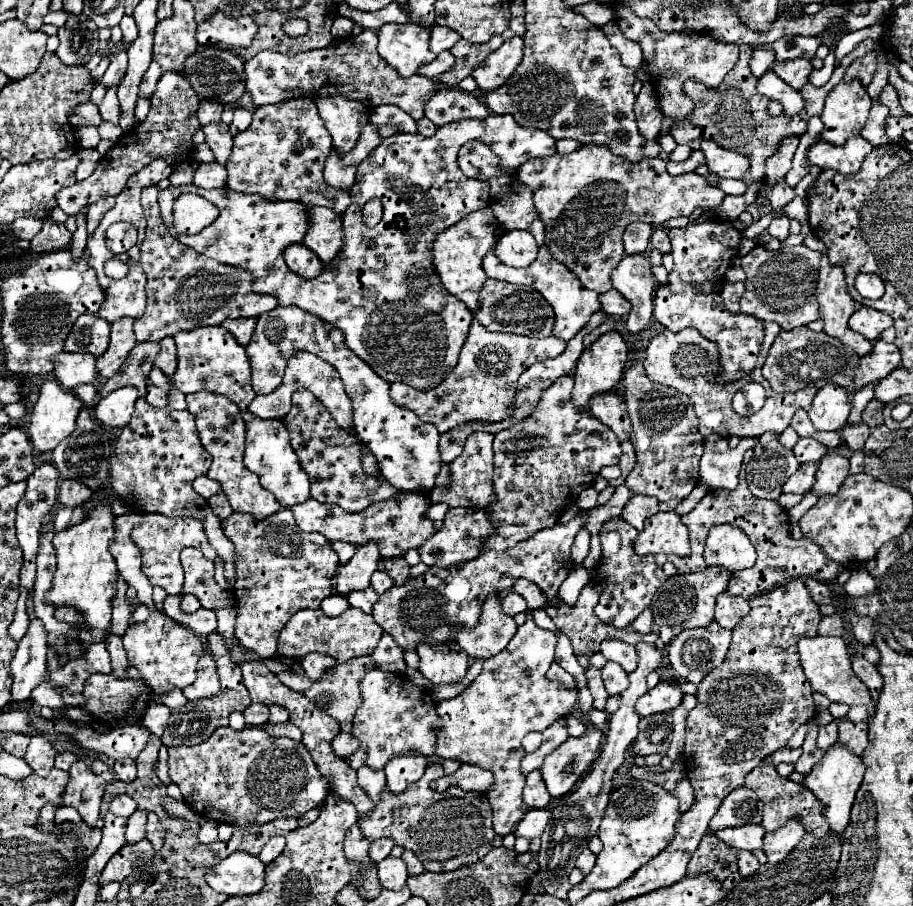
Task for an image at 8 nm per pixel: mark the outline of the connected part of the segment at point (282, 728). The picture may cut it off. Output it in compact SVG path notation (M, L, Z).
M293 722L271 724L271 726L267 726L267 732L273 734L273 736L287 736L287 738L293 738L293 740L301 740L301 730Z

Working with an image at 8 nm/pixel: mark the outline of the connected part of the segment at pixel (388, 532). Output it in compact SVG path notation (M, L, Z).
M399 492L397 498L389 498L385 502L367 506L363 512L357 514L349 514L339 506L329 506L313 498L309 498L309 502L293 506L291 510L297 520L297 526L305 532L319 532L329 542L335 540L343 540L351 544L377 542L383 558L395 558L395 556L405 556L407 550L421 546L421 542L425 542L435 534L433 522L425 518L427 508L429 508L429 498L423 496L421 492Z

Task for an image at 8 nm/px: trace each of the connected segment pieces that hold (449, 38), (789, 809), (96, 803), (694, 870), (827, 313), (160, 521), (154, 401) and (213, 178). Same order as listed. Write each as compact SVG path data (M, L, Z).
M433 26L431 28L431 52L439 54L443 50L451 50L459 42L459 34L455 30L449 30L447 26Z
M761 762L749 774L749 778L745 778L745 786L755 790L759 800L763 802L763 822L761 824L767 828L767 832L773 832L773 830L781 828L789 818L801 818L801 822L805 824L805 830L813 830L819 836L825 836L825 832L829 832L829 824L823 816L825 804L821 800L817 800L815 794L811 790L807 790L803 784L795 784L795 782L779 776L777 768L773 764Z
M77 760L69 770L69 784L63 794L63 804L73 806L89 826L95 826L106 784L102 777L95 776L85 766L85 762Z
M705 834L699 848L687 866L687 878L697 874L711 874L717 882L737 872L737 850L725 846L715 834Z
M805 234L805 242L803 242L807 248L811 250L819 250L823 254L821 258L821 268L819 268L819 282L817 282L817 302L819 302L819 314L821 314L821 320L825 322L825 328L823 332L827 336L833 336L837 340L841 340L845 346L851 346L859 356L865 356L873 350L873 344L865 338L861 338L861 334L849 330L847 326L847 320L851 318L851 314L855 312L855 302L853 298L849 296L847 288L845 288L845 274L843 274L843 268L841 266L829 266L829 260L825 258L825 244L823 242L817 242L817 238L813 238L813 234Z
M145 514L143 522L131 532L131 540L141 550L143 556L143 574L151 580L153 586L165 588L167 594L181 594L184 584L184 570L179 564L179 554L183 548L199 548L209 560L217 558L217 552L207 542L203 524L195 518L169 518L163 514Z
M147 384L147 396L145 396L145 400L151 404L151 406L167 406L167 392L165 390L161 390L161 388L157 388L157 386L153 386L153 384Z
M213 162L213 164L201 164L195 172L195 186L205 188L205 190L213 190L213 188L223 188L227 186L227 170L225 166Z

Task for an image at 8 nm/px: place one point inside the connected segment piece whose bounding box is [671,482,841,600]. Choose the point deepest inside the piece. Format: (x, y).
(780, 558)

